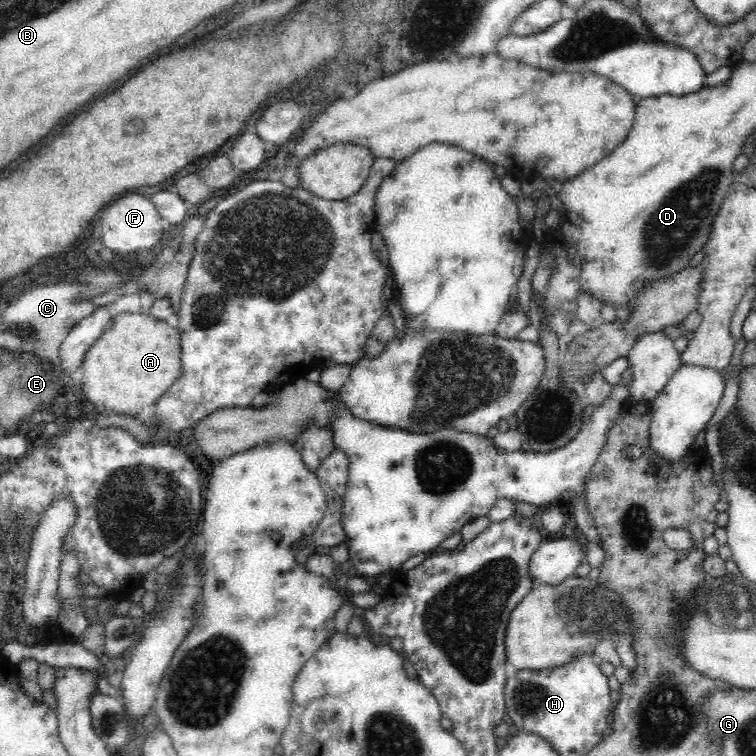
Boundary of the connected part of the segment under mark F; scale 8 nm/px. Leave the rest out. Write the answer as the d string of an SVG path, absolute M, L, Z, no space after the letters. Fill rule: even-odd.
M140 194L124 196L122 200L108 206L106 212L102 214L102 220L100 220L102 242L106 248L110 248L112 253L120 256L128 256L133 253L152 254L165 239L162 236L164 232L160 228L160 219L161 216L154 204L148 202L144 196L140 196Z

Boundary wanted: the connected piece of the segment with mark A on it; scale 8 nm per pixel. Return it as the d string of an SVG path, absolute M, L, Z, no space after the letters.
M120 313L113 318L107 332L85 352L81 366L84 373L80 391L85 398L100 407L100 411L144 415L172 386L181 372L180 331L149 314Z

